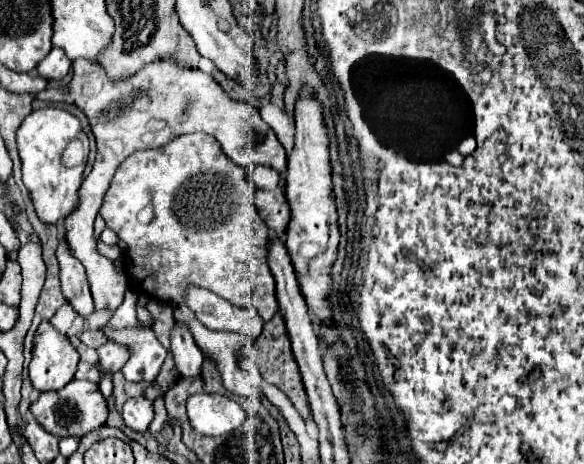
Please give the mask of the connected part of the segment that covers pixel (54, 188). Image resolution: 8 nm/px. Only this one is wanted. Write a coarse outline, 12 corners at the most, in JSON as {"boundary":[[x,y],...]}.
{"boundary":[[32,110],[16,132],[22,182],[40,220],[78,206],[84,168],[64,168],[72,138],[89,140],[74,114]]}

